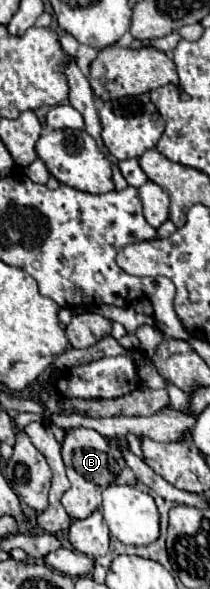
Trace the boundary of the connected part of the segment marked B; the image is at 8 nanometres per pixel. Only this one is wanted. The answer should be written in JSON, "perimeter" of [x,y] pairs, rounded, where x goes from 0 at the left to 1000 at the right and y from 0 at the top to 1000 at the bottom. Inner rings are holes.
{"perimeter":[[[410,725],[324,728],[305,735],[305,749],[286,752],[286,762],[314,789],[314,806],[333,813],[333,830],[295,840],[295,861],[343,881],[410,881],[438,868],[457,868],[486,851],[476,837],[524,820],[571,820],[571,823],[648,820],[648,806],[600,789],[581,772],[552,762],[533,762],[514,745],[448,728],[410,728]]]}

